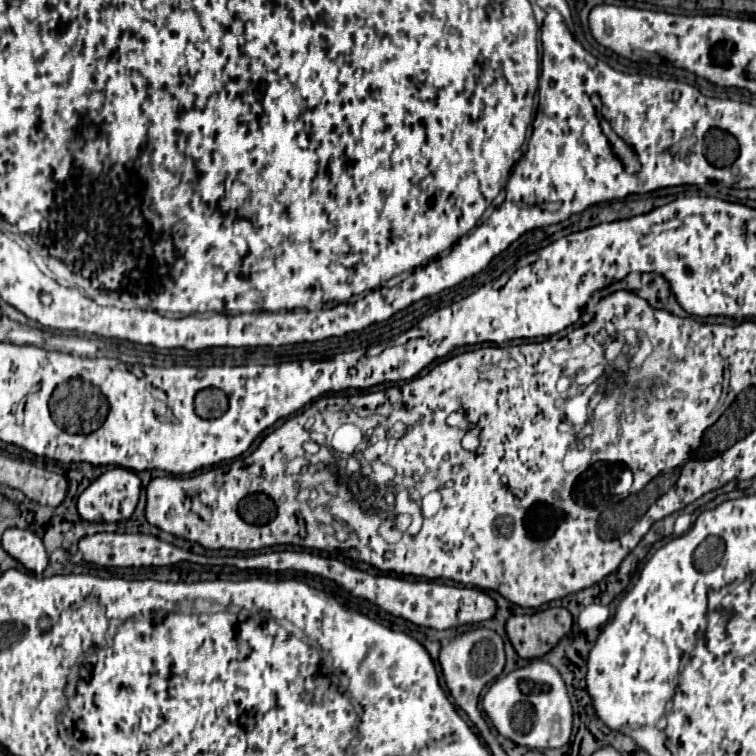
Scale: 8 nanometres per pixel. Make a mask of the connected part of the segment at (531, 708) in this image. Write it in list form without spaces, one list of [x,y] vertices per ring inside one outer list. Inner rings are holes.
[[[533,660],[531,664],[497,678],[483,698],[483,710],[501,736],[519,746],[529,746],[529,750],[561,748],[569,742],[573,706],[561,674],[543,660]]]

